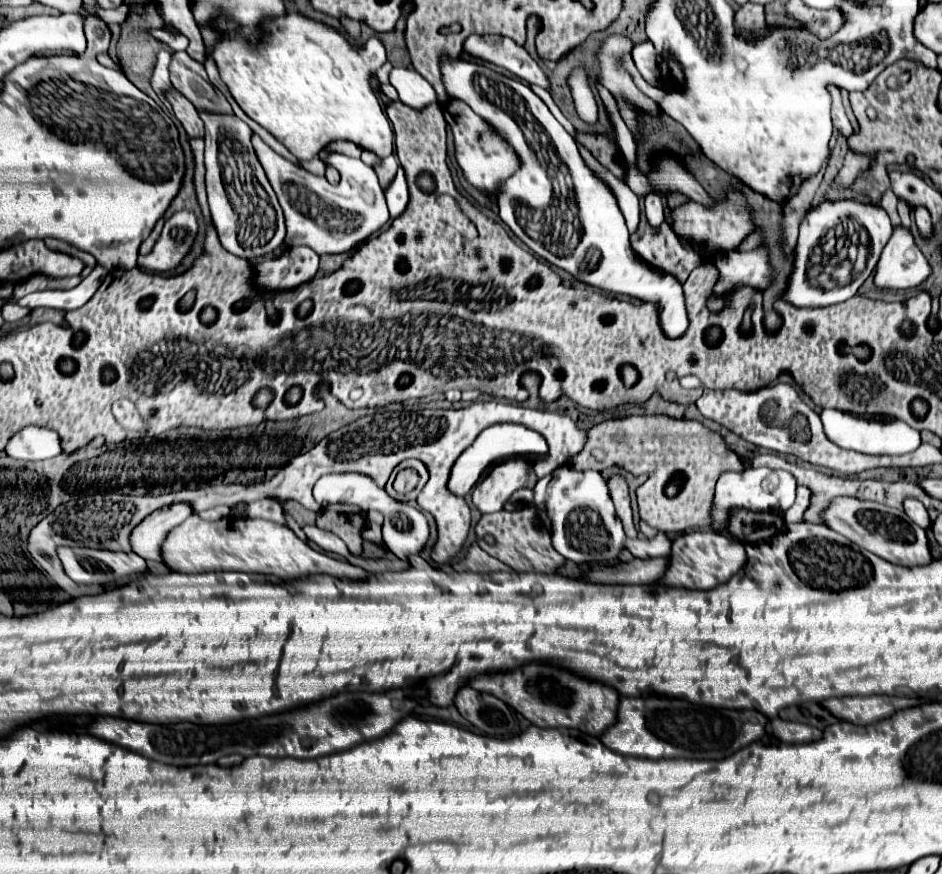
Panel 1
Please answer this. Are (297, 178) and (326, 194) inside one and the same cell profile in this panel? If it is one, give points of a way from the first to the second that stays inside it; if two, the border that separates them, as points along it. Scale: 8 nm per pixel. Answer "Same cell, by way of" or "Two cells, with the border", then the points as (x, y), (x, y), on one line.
Same cell, by way of (311, 184)

